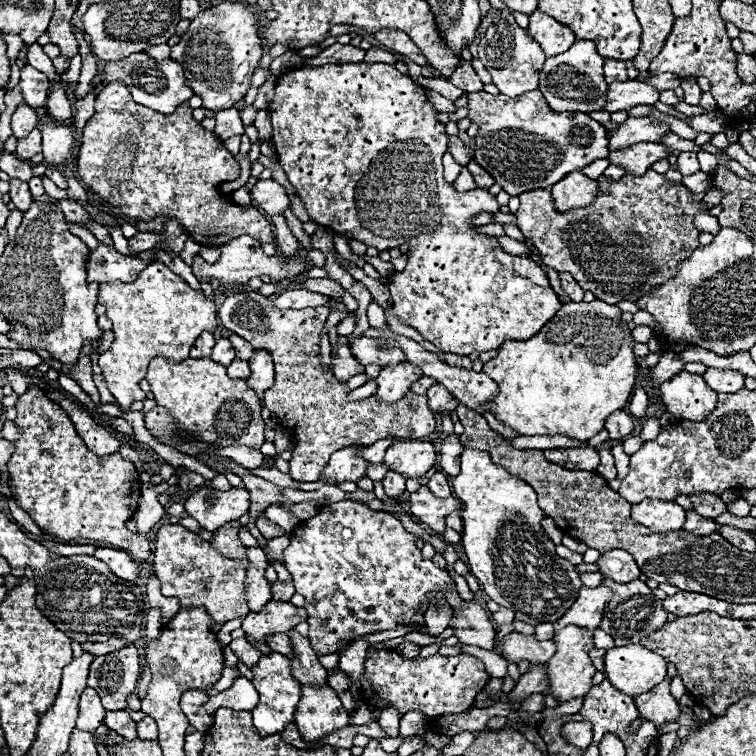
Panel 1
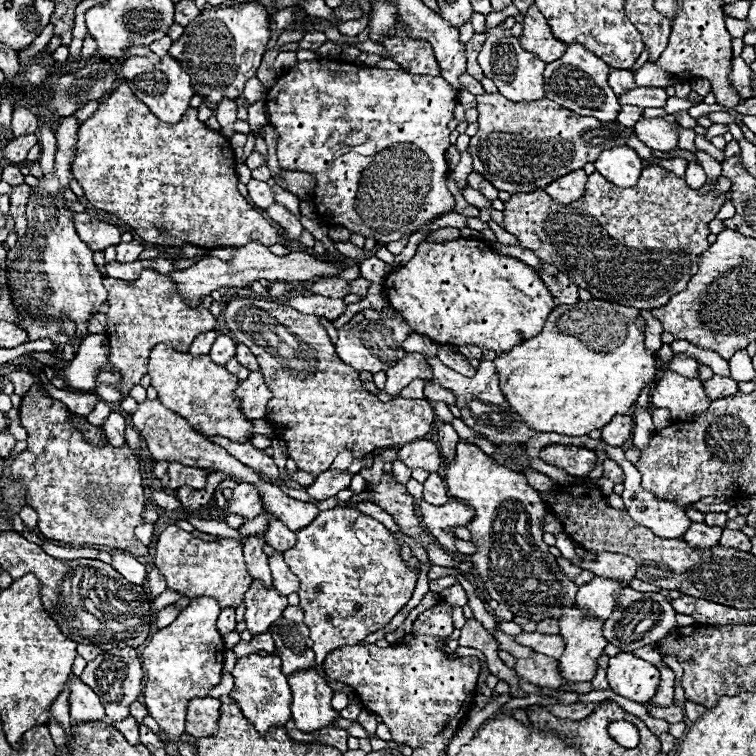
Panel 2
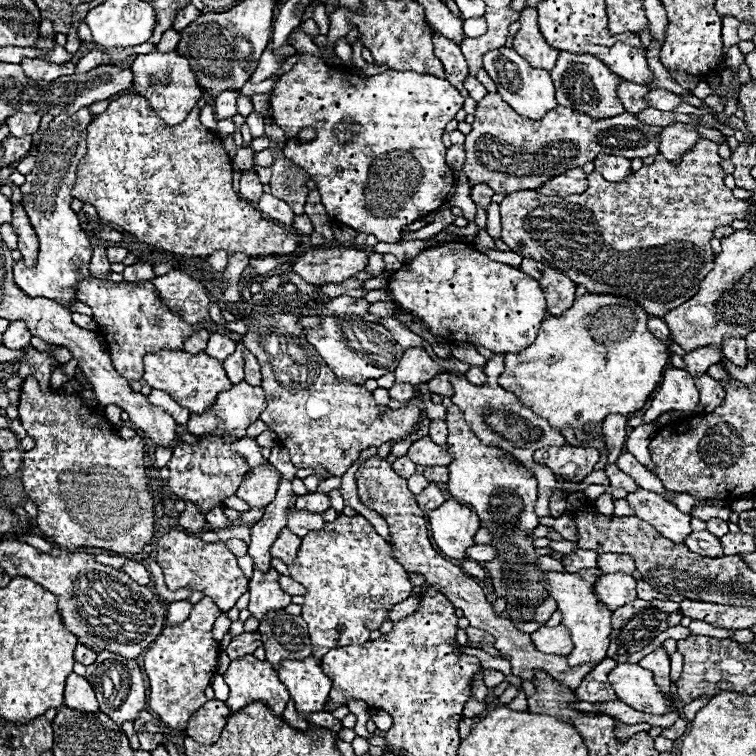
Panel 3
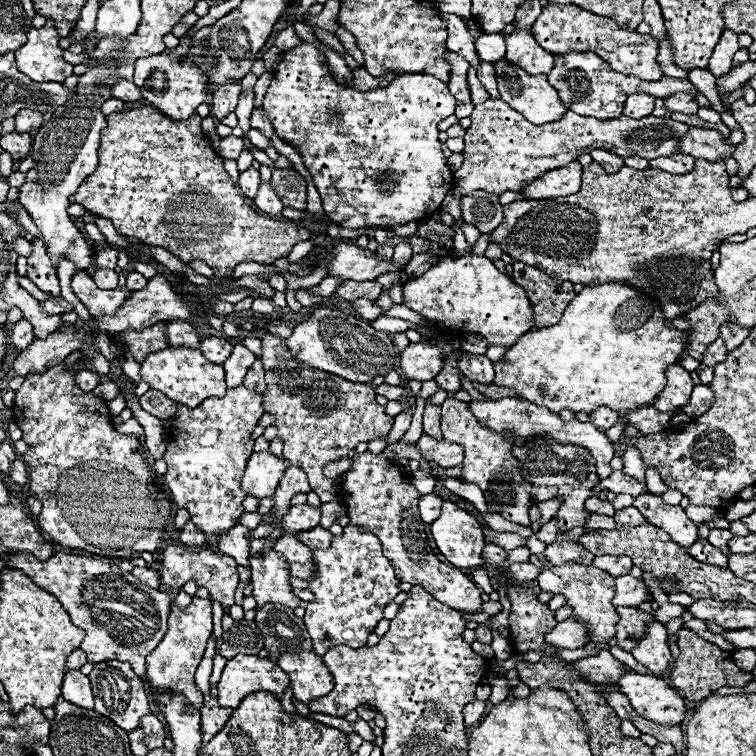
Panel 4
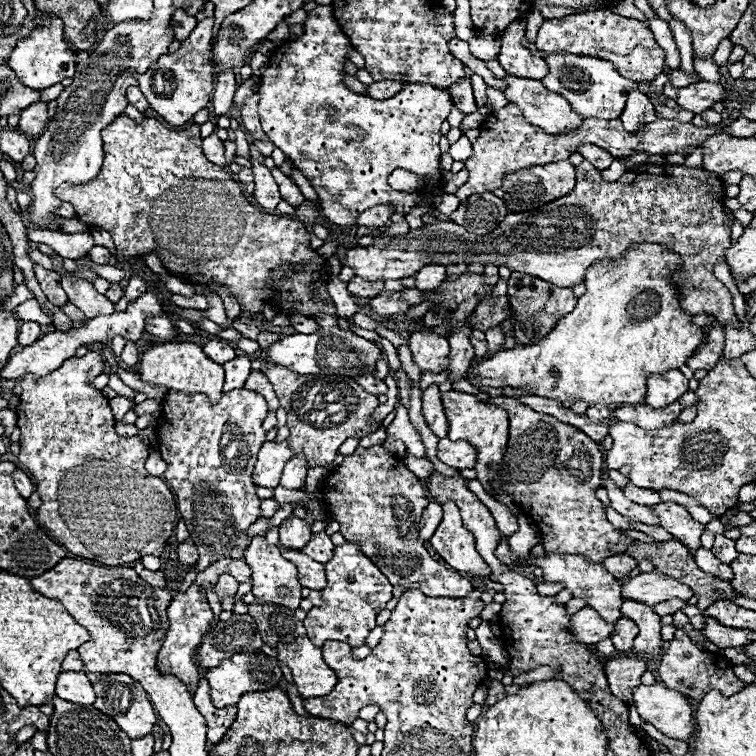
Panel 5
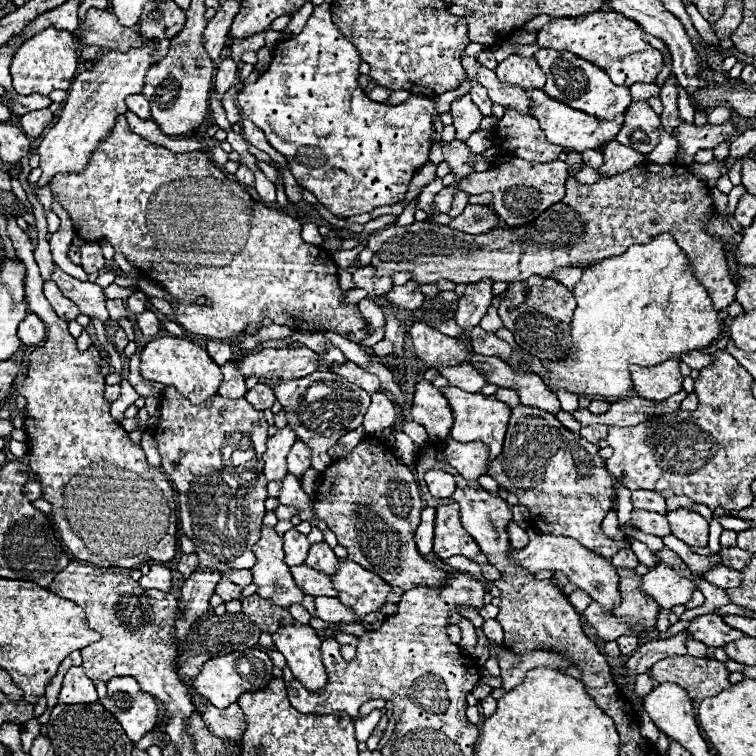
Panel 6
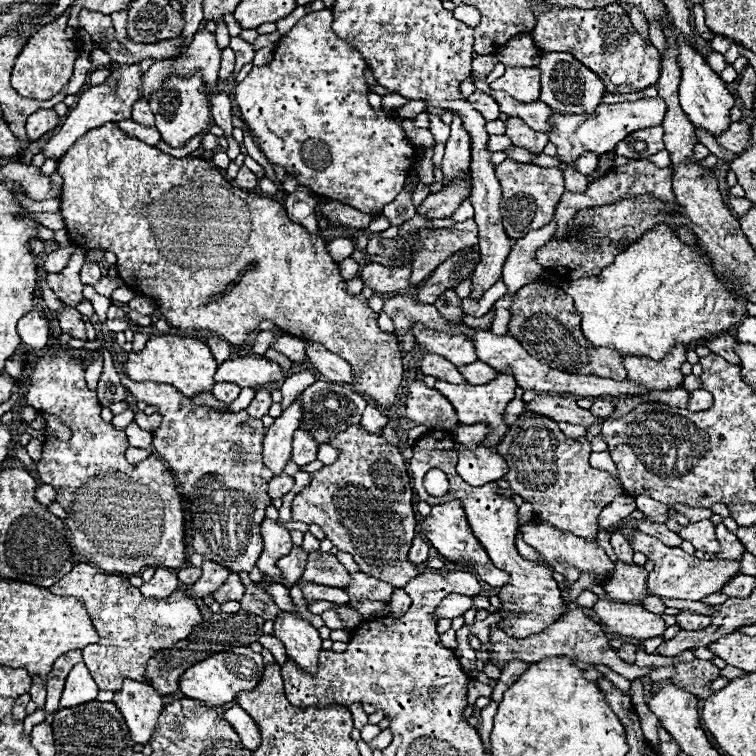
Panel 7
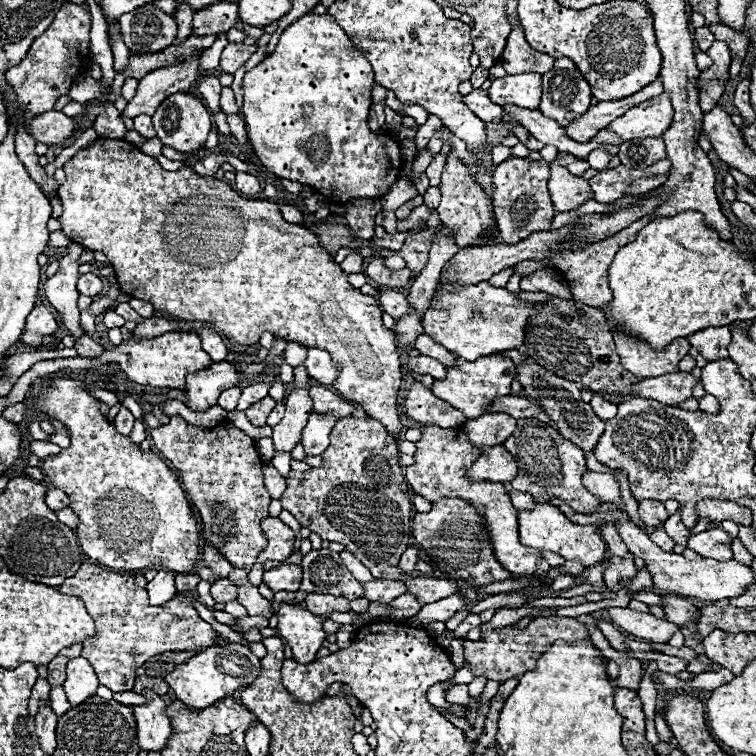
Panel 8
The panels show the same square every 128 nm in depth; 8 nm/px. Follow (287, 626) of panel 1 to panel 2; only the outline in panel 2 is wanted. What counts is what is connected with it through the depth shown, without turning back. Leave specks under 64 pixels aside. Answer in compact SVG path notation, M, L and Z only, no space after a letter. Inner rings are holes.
M254 580L250 590L244 594L244 606L248 630L252 634L264 634L282 616L288 600L274 588L266 588L262 582Z

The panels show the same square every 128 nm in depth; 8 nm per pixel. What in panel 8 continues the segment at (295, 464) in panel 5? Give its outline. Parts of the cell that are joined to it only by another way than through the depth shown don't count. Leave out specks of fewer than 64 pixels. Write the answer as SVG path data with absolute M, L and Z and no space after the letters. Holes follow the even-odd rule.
M312 414L308 418L308 424L304 426L300 440L306 448L306 456L320 456L326 450L330 430L336 422L338 418L334 418L334 414Z

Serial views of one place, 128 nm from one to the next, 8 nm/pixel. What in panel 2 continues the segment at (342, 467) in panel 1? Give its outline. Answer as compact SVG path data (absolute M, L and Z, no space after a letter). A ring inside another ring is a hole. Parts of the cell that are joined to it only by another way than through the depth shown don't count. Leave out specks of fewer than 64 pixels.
M326 470L316 478L316 482L312 486L306 488L306 492L308 492L310 500L322 502L322 500L334 498L340 490L346 490L350 486L350 480L352 480L352 474Z

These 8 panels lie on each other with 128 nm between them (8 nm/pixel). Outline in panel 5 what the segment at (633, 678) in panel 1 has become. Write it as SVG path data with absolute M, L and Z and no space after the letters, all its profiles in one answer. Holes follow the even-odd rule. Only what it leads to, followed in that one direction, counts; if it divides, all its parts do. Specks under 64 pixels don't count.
M660 682L650 686L640 684L634 688L634 704L638 714L652 726L656 726L662 734L692 742L694 736L694 722L692 722L692 708L684 694L678 690L666 688Z

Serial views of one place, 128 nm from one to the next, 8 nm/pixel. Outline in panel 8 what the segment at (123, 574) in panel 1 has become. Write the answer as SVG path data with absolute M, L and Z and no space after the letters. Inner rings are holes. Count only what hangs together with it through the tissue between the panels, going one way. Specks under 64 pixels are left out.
M158 570L156 578L148 582L146 590L150 596L150 604L152 606L160 606L162 602L168 602L170 598L174 598L176 588L174 588L174 572L166 572L166 570Z

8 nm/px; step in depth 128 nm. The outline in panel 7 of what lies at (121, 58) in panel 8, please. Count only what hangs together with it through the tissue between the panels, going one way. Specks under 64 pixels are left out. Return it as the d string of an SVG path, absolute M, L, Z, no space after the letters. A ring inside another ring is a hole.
M122 10L118 14L112 14L112 26L114 26L114 34L118 40L126 38L126 18L128 18L128 12Z

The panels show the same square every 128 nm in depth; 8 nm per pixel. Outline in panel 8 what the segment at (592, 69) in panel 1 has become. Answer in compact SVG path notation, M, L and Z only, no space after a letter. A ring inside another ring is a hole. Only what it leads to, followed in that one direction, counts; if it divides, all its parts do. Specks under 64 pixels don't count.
M560 58L554 68L542 74L540 110L560 126L582 116L592 104L592 92L572 60Z

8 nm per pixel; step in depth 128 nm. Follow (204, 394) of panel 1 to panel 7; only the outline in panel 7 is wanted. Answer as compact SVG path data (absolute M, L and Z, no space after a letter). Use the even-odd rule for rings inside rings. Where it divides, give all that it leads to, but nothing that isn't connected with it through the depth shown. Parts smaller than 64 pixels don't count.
M174 334L150 336L146 348L140 352L130 352L126 358L126 374L134 382L156 382L170 384L178 388L184 396L194 396L198 392L210 392L214 384L218 364L214 362L210 348L196 338L180 338Z

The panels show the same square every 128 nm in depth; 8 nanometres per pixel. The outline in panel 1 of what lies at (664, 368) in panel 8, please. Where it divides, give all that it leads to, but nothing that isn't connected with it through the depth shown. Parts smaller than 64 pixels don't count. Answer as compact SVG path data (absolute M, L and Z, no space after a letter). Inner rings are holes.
M680 372L660 386L660 398L678 420L704 422L716 408L716 392L708 388L702 376Z

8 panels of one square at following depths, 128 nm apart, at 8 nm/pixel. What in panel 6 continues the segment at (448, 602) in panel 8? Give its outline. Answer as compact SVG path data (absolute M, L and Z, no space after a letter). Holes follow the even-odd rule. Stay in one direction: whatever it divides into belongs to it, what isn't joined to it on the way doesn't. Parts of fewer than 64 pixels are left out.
M460 604L460 606L456 606L458 608L458 614L460 616L464 616L464 618L468 618L474 626L478 626L478 628L482 628L482 618L476 614L476 610L474 610L474 606L468 606L468 604Z

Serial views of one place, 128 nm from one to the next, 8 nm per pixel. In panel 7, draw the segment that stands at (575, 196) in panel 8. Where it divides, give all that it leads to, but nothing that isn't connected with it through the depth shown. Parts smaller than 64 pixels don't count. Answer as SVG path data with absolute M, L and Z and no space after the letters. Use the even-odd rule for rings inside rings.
M644 98L636 102L620 102L620 104L600 104L594 114L552 114L550 124L552 132L550 142L556 144L560 164L568 164L582 154L582 152L610 152L622 138L628 134L642 130L642 128L652 128L662 124L666 114L666 102L662 98ZM566 168L566 170L562 170L562 174L564 174L564 188L566 190L574 193L583 193L587 189L589 184L587 178L575 169Z

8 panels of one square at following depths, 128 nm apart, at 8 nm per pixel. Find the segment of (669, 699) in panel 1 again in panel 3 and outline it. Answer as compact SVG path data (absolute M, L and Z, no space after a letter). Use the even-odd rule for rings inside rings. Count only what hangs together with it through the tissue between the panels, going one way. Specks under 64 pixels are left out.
M660 646L656 650L652 650L650 654L646 654L640 662L640 666L652 670L654 674L654 682L668 694L670 692L670 656L666 654L666 650Z

